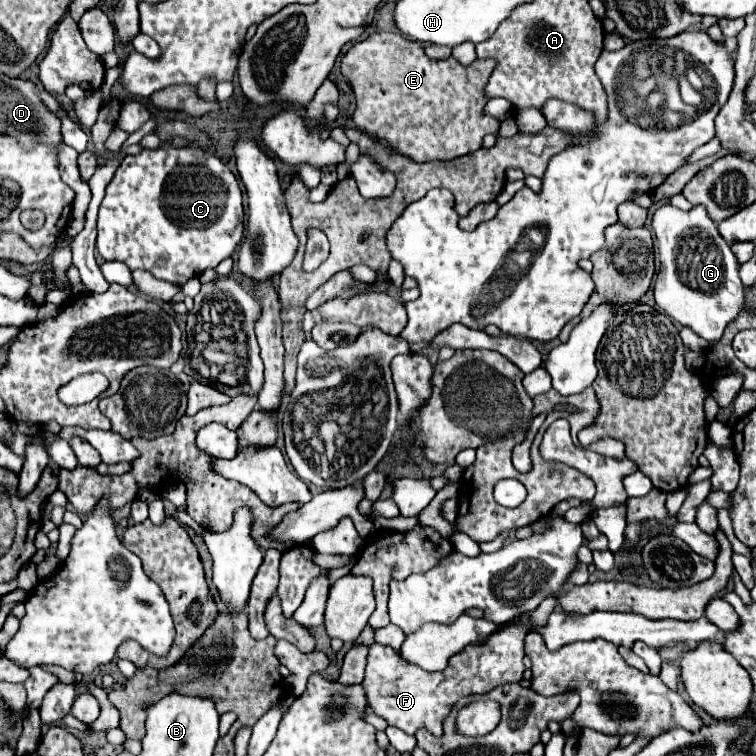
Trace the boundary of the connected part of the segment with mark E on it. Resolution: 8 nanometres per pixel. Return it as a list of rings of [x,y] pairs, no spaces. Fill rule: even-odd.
[[[376,32],[370,38],[356,42],[340,62],[340,70],[350,80],[356,94],[356,110],[352,116],[354,126],[368,136],[386,140],[394,152],[402,152],[418,162],[452,160],[476,152],[486,134],[498,134],[500,120],[482,114],[482,108],[488,102],[484,86],[492,68],[494,60],[474,60],[470,66],[462,66],[452,56],[446,60],[430,60],[418,42],[406,40],[396,32]]]

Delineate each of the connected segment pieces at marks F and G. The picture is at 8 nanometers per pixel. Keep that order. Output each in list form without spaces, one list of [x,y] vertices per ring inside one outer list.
[[[548,596],[542,600],[540,608],[534,612],[526,612],[518,618],[518,624],[506,624],[506,628],[498,628],[490,640],[482,644],[470,644],[462,652],[450,658],[450,664],[442,672],[426,672],[414,664],[408,664],[400,658],[398,650],[392,650],[382,644],[372,644],[368,650],[368,664],[364,676],[364,690],[368,698],[370,710],[384,718],[388,726],[400,728],[406,734],[416,734],[418,728],[430,730],[434,736],[442,736],[442,720],[450,714],[452,706],[470,694],[486,694],[496,686],[508,682],[520,682],[524,674],[522,662],[522,646],[526,632],[526,624],[522,620],[530,620],[530,624],[546,624],[550,612],[556,606],[556,596]]]
[[[664,204],[654,212],[652,228],[660,250],[660,274],[654,284],[658,308],[682,326],[690,326],[704,340],[718,340],[726,324],[744,308],[744,284],[738,274],[740,264],[730,250],[730,244],[722,240],[718,224],[710,220],[702,204],[688,212]]]

